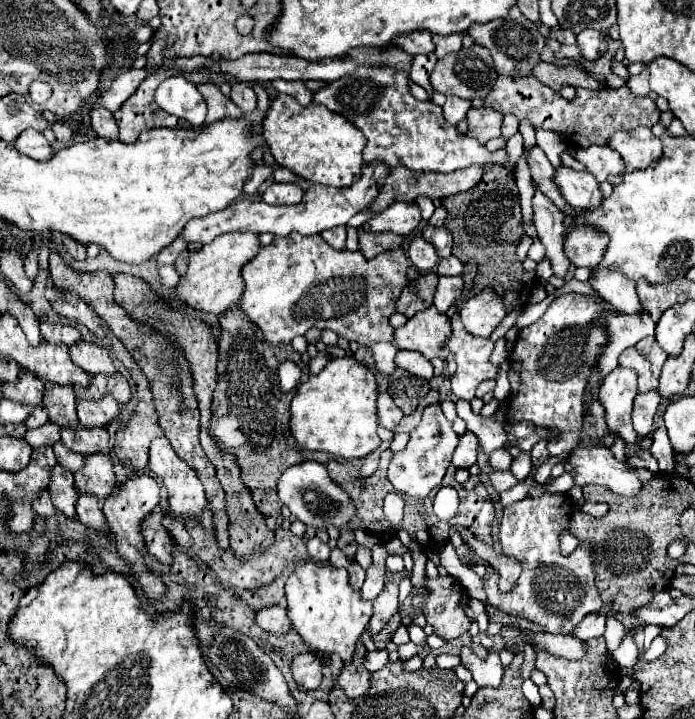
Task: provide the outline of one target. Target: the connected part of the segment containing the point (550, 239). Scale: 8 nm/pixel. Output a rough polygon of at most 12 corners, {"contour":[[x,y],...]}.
{"contour":[[533,181],[533,225],[553,275],[565,277],[563,213]]}

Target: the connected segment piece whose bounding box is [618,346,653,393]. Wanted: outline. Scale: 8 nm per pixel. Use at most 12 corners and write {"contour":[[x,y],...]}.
{"contour":[[635,347],[621,353],[618,364],[638,374],[639,393],[653,389],[651,367]]}

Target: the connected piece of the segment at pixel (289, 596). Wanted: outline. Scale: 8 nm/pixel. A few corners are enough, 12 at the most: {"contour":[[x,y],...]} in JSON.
{"contour":[[299,563],[285,583],[293,629],[345,665],[371,617],[347,571]]}

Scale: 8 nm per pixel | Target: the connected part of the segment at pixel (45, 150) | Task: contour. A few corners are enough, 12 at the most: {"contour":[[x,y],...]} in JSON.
{"contour":[[25,129],[13,147],[37,161],[53,155],[49,141]]}

